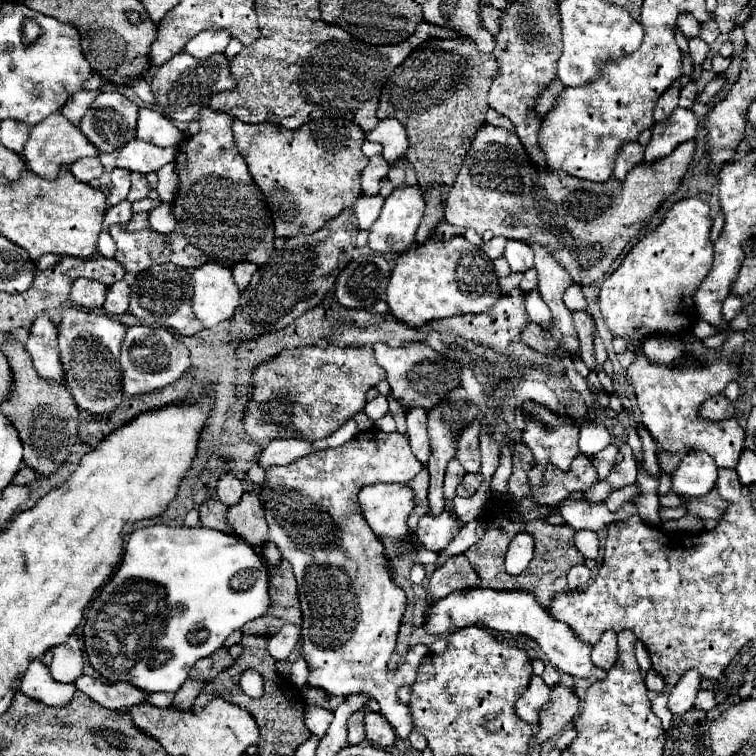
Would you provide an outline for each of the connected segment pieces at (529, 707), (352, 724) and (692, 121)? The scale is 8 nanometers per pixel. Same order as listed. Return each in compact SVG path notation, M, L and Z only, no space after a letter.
M533 676L525 694L521 694L517 700L517 706L515 706L517 716L527 724L535 724L539 718L539 710L547 702L549 694L551 694L551 688L543 682L543 678Z
M359 710L349 718L349 738L347 738L349 744L361 744L365 740L363 718L365 718L365 710Z
M677 108L671 116L669 122L661 122L653 126L653 138L649 142L649 148L645 146L643 162L651 164L659 158L669 156L681 142L687 142L697 136L697 118L691 110L687 108Z

